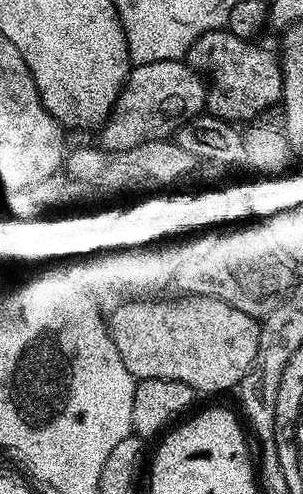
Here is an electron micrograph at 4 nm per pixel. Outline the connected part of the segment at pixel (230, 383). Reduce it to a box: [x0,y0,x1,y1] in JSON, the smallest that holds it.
[109,296,260,393]

